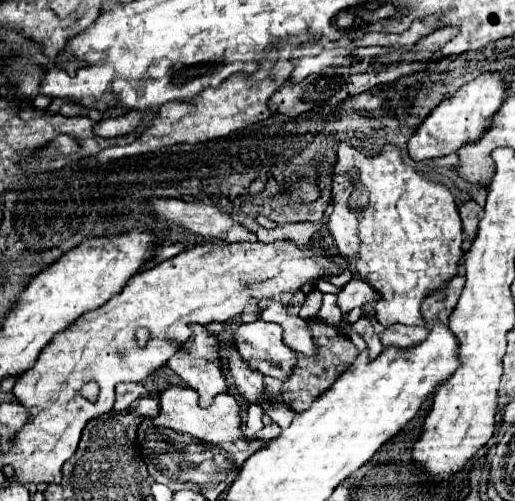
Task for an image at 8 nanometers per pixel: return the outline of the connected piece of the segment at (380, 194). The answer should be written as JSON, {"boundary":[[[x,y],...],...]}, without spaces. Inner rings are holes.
{"boundary":[[[339,143],[337,161],[343,161],[343,169],[351,165],[351,173],[359,173],[359,185],[367,189],[367,201],[363,201],[363,209],[355,209],[355,205],[347,201],[347,197],[333,193],[335,209],[329,217],[327,227],[339,253],[347,259],[349,265],[357,267],[361,279],[365,279],[377,293],[381,293],[379,301],[375,303],[375,319],[383,327],[395,323],[425,325],[421,315],[421,301],[429,293],[443,289],[457,275],[459,259],[463,255],[463,229],[453,195],[443,185],[435,185],[417,171],[411,171],[403,163],[399,149],[395,149],[393,145],[387,145],[375,159],[367,159],[347,143]]]}

